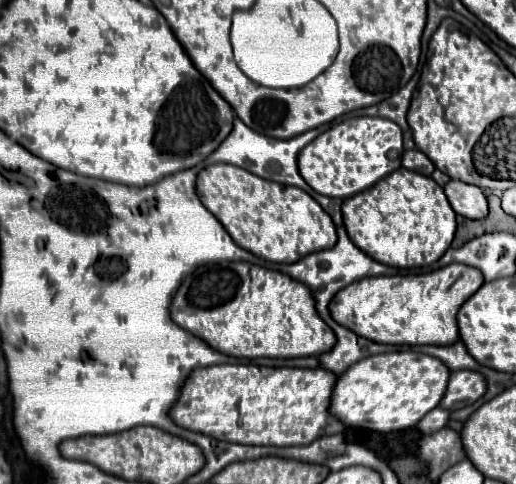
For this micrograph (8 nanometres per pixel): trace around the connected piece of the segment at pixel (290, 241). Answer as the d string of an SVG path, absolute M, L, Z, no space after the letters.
M209 165L197 175L197 195L201 203L223 223L233 241L253 255L275 261L295 263L297 259L329 249L337 243L335 225L321 205L303 189L265 181L237 165Z

